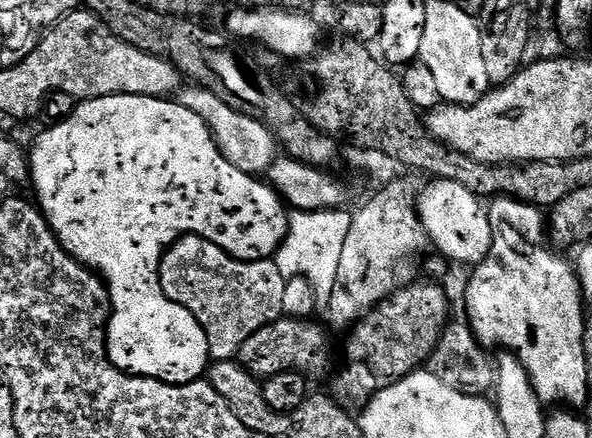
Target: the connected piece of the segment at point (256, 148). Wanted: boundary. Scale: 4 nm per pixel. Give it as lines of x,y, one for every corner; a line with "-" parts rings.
184,86
178,92
177,102
185,109
197,113
197,117
201,117
201,121
205,121
205,125
211,131
211,136
214,137
225,161
229,161
229,165
241,169
241,173
259,177
275,162
277,158
275,135
260,119
245,117
245,113
237,113
237,109
229,109
229,105
225,105
225,101
221,101
221,97
217,97
206,87

